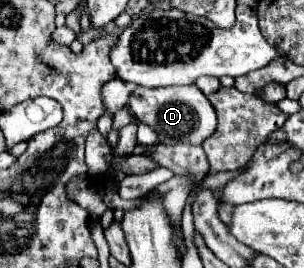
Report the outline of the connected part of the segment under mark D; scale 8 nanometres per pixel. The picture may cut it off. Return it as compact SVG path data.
M138 86L130 96L130 108L142 124L148 124L160 138L160 144L194 144L200 146L216 128L216 112L210 100L192 86L170 88L142 88Z

